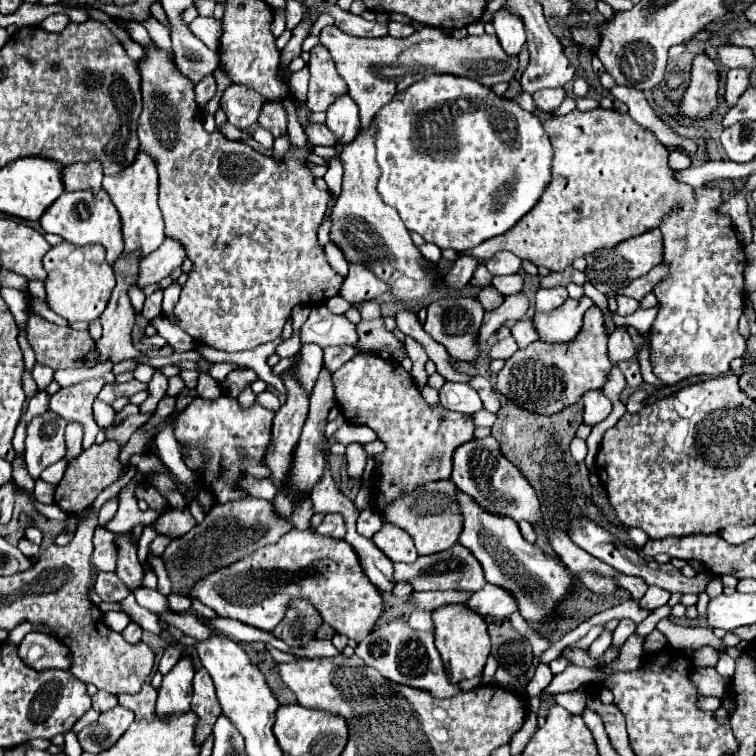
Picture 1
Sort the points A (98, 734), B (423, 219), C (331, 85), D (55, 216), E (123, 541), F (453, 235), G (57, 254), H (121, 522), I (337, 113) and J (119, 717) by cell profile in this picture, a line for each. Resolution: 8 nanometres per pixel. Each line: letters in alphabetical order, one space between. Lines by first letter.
A J
B F
C
D
E
G
H
I

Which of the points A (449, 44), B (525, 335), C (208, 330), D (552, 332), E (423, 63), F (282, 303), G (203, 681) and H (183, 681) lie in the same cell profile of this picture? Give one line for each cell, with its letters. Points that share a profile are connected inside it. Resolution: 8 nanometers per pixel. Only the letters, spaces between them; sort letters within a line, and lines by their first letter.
A E
B
C F
D
G
H

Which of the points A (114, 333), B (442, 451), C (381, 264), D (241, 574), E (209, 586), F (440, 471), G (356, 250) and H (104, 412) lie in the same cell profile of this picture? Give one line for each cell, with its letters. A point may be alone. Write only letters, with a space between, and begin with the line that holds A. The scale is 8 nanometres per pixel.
A
B F
C G
D E
H

